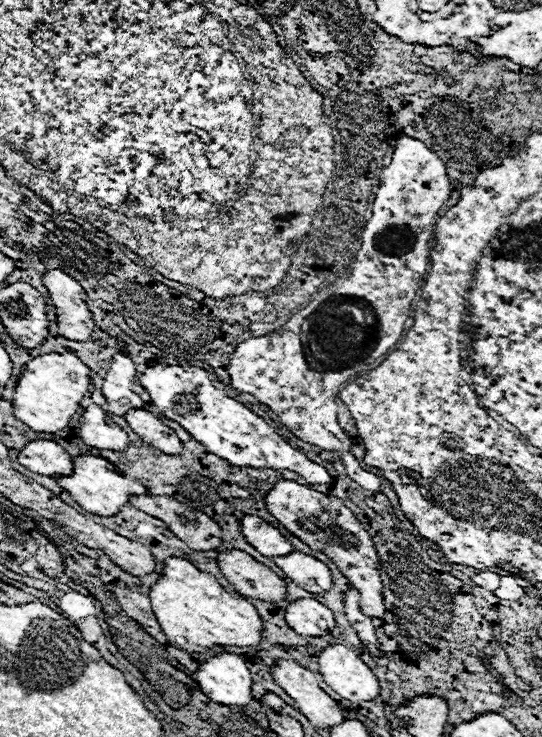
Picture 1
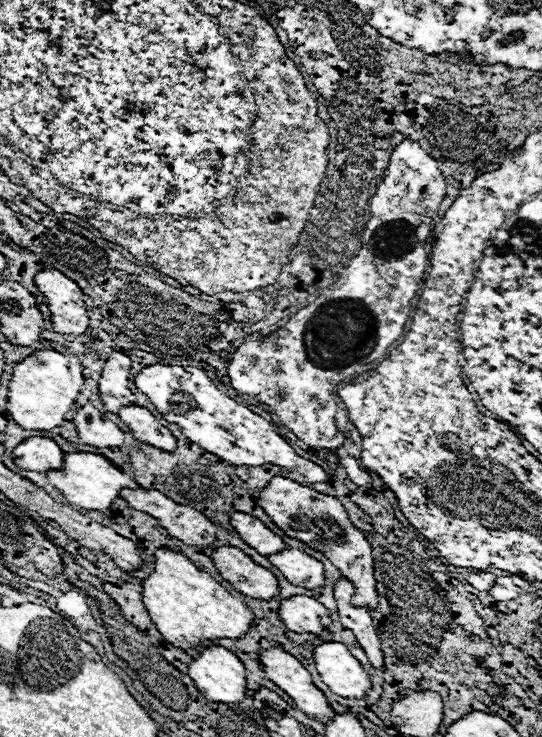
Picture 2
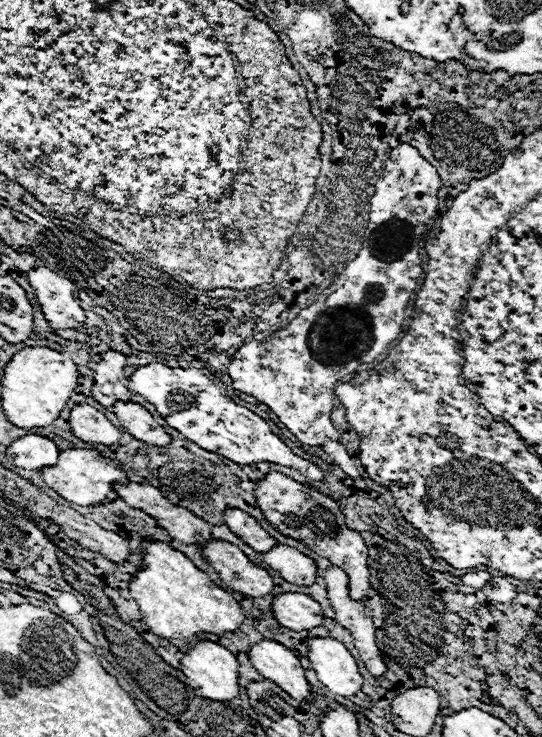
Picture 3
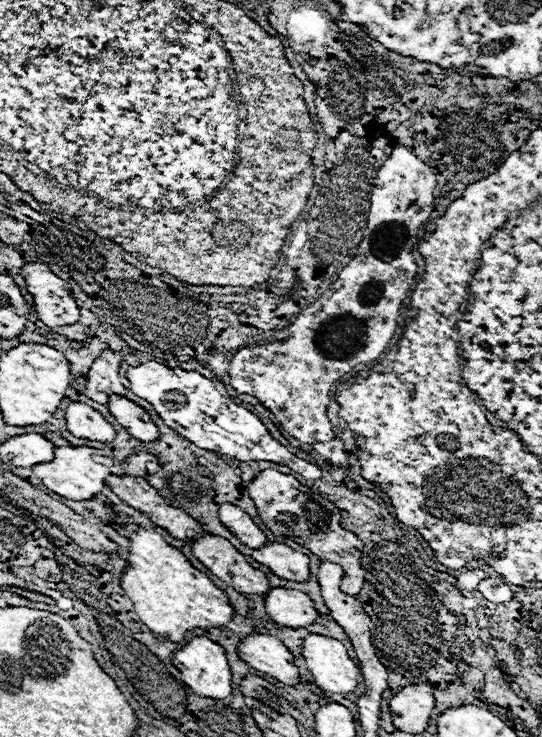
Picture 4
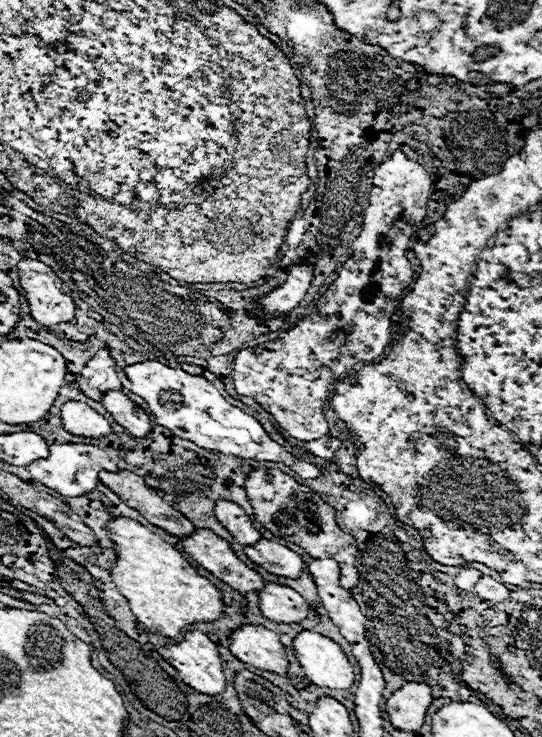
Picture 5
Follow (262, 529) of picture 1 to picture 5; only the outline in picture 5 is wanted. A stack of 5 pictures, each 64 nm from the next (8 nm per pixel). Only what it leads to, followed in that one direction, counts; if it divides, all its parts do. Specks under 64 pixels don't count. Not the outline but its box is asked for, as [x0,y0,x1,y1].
[214,500,262,546]

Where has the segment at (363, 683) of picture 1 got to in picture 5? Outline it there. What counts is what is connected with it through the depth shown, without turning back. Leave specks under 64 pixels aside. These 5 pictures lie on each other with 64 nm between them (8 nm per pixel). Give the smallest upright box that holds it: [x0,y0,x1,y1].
[294,630,356,690]

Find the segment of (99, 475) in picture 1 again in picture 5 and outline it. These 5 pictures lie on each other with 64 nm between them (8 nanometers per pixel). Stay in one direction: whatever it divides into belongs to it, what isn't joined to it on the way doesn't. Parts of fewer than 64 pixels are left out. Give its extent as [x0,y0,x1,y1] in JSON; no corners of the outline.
[28,444,120,496]

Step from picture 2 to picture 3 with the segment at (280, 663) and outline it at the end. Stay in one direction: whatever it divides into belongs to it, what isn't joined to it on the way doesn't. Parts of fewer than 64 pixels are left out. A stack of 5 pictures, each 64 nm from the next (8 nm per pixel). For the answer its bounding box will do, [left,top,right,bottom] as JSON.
[250,640,312,702]

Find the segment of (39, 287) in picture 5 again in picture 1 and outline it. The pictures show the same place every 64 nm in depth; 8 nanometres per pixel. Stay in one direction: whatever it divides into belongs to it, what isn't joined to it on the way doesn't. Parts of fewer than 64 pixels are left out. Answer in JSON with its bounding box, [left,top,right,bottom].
[44,270,96,342]

